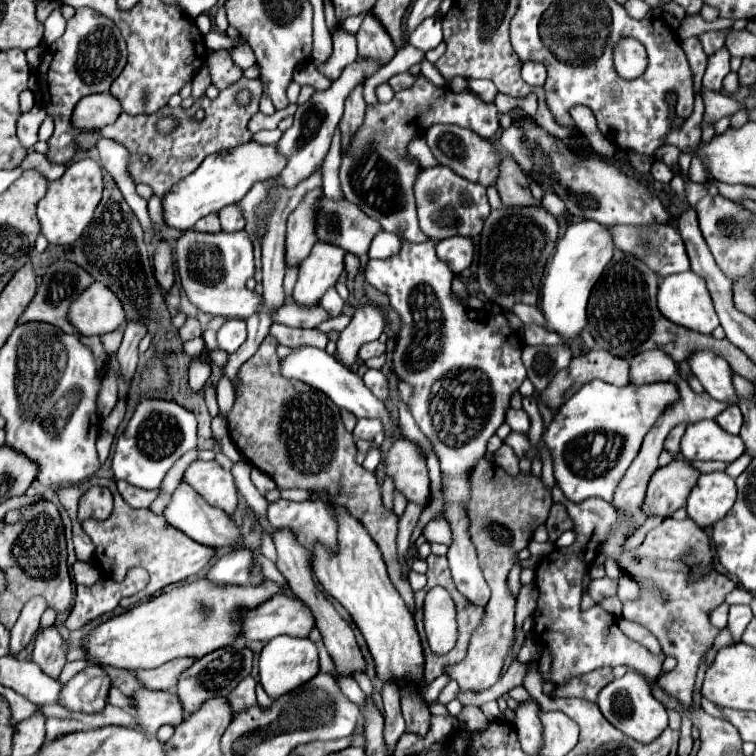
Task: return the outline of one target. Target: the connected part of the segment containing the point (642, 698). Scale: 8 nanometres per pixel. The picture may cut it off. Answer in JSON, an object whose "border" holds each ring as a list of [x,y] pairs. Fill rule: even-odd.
{"border":[[[628,671],[624,677],[610,681],[596,699],[596,705],[600,707],[602,715],[620,729],[624,735],[640,741],[640,743],[652,743],[666,727],[668,727],[668,713],[664,705],[652,695],[650,683],[636,671]]]}

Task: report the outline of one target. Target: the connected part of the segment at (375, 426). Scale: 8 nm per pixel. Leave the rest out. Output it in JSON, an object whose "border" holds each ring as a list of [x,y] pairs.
{"border":[[[360,419],[354,427],[354,437],[356,439],[366,439],[372,441],[376,433],[382,433],[382,423],[378,419]]]}

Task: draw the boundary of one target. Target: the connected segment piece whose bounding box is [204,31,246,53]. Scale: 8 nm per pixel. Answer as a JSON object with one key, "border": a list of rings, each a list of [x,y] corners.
{"border":[[[210,31],[208,34],[204,35],[204,43],[206,43],[206,47],[211,49],[212,51],[218,51],[219,49],[225,49],[229,53],[231,52],[233,47],[236,47],[236,43],[246,43],[246,39],[244,37],[238,37],[238,39],[231,39],[226,36],[225,33],[218,33],[215,31]]]}

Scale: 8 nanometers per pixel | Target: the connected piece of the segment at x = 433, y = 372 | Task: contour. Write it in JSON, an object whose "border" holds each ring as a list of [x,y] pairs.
{"border":[[[426,239],[422,243],[402,241],[402,251],[396,259],[370,259],[364,269],[366,281],[388,295],[390,305],[400,315],[400,331],[392,355],[392,371],[394,375],[412,387],[412,397],[408,401],[408,409],[420,427],[420,431],[432,441],[436,457],[442,469],[442,491],[444,491],[444,517],[452,529],[452,543],[448,547],[448,563],[452,571],[452,579],[456,589],[474,605],[484,607],[488,603],[491,590],[479,570],[476,549],[470,541],[470,519],[466,515],[466,503],[470,499],[470,473],[478,465],[478,461],[486,453],[488,439],[496,433],[496,429],[504,423],[506,411],[510,407],[510,397],[526,379],[526,367],[522,363],[522,339],[508,325],[504,313],[490,313],[486,309],[476,311],[464,307],[456,299],[452,299],[452,277],[446,263],[440,263],[436,257],[436,241]]]}

